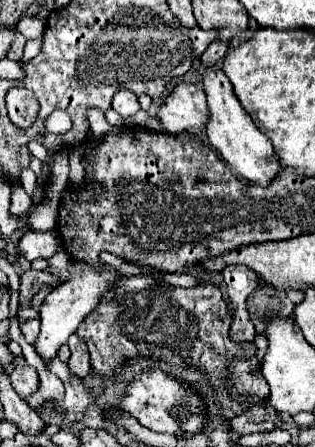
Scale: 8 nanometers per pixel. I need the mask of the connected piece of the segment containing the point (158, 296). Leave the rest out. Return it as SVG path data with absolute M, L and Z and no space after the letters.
M128 276L114 284L114 288L102 296L100 304L86 316L86 320L78 326L76 334L82 336L88 344L90 364L100 374L112 376L112 370L124 362L126 356L150 356L156 360L164 360L170 364L194 364L202 370L208 370L210 380L216 386L222 386L222 392L228 390L224 384L224 370L238 358L250 358L256 354L254 342L238 344L230 340L230 324L232 324L232 308L224 300L220 288L212 282L200 282L194 288L174 288L154 276Z

